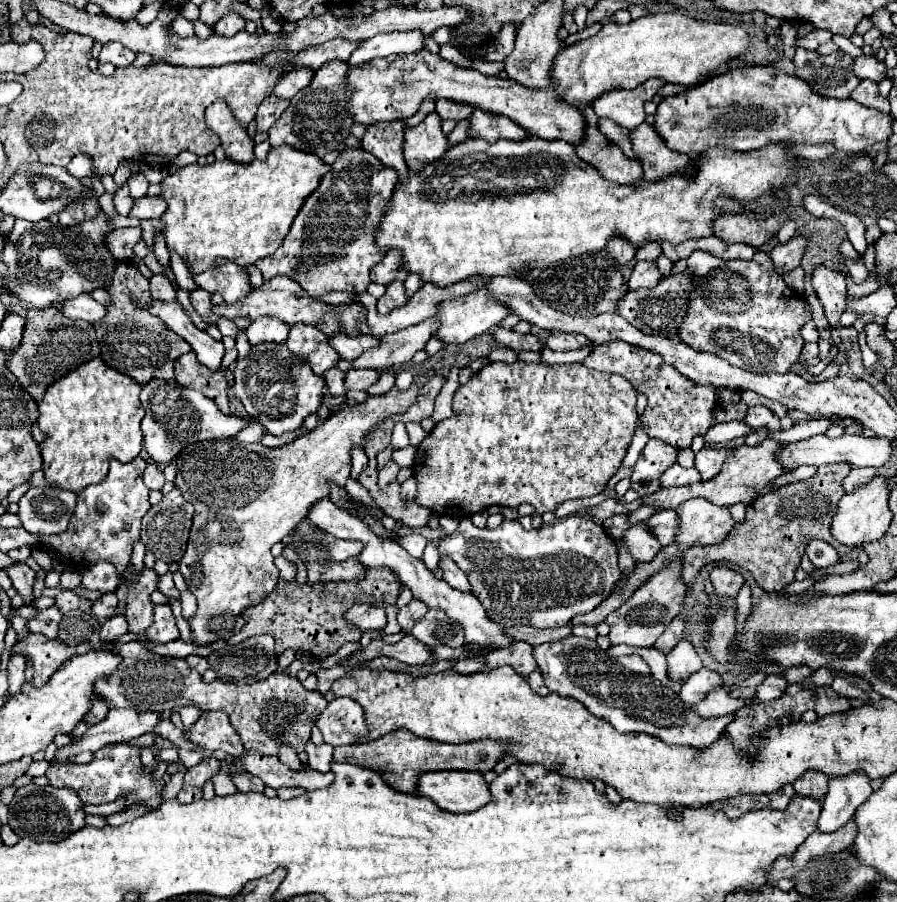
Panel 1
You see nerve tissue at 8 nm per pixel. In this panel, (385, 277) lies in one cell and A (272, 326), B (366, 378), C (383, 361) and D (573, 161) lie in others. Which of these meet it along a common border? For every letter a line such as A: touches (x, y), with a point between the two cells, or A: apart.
A: apart
B: apart
C: apart
D: touches (401, 258)

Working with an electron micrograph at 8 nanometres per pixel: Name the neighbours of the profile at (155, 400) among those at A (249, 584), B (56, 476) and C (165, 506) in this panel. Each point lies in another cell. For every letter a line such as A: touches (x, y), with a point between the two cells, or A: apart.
A: touches (203, 441)
B: touches (142, 417)
C: apart

